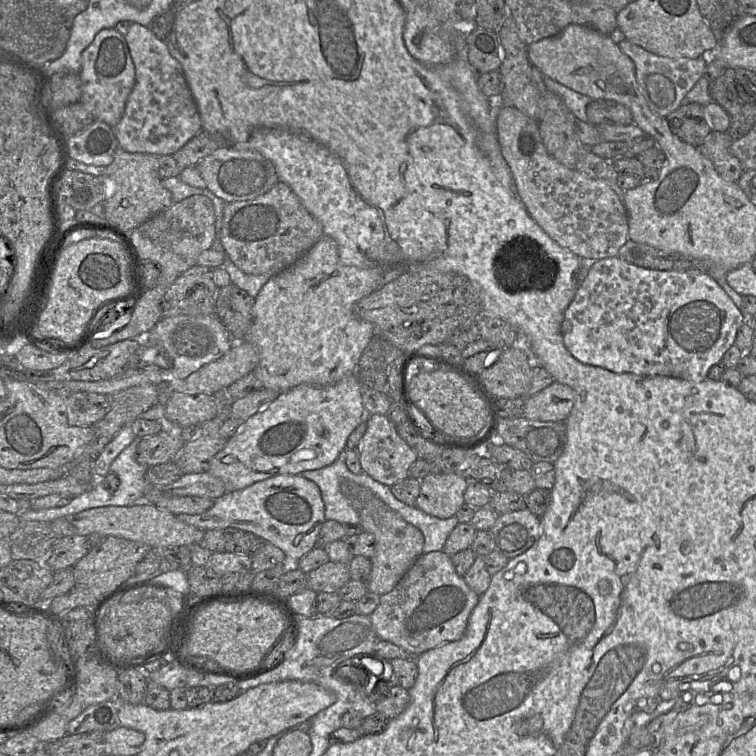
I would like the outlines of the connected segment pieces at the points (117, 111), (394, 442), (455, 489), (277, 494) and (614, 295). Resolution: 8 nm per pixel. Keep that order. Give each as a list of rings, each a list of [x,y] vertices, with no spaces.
[[[115,28],[100,30],[82,52],[79,75],[82,82],[80,102],[96,121],[115,127],[123,116],[127,99],[135,84],[135,67],[124,36]]]
[[[369,414],[366,431],[359,441],[357,452],[364,473],[375,481],[392,486],[408,477],[408,469],[418,458],[417,454],[399,436],[396,425],[387,415]]]
[[[429,473],[422,478],[415,506],[439,519],[453,517],[462,507],[467,480],[451,473]]]
[[[298,474],[277,475],[242,490],[226,492],[213,500],[212,507],[202,514],[176,516],[203,531],[237,528],[251,532],[280,548],[287,558],[287,568],[297,567],[297,562],[316,546],[319,530],[326,521],[319,487]]]
[[[619,257],[594,261],[576,295],[564,313],[561,325],[563,343],[570,354],[579,362],[607,369],[614,373],[632,373],[639,376],[667,376],[694,383],[703,382],[710,368],[722,362],[726,351],[734,345],[738,329],[745,323],[746,314],[741,312],[719,284],[702,272],[659,271],[630,264]]]

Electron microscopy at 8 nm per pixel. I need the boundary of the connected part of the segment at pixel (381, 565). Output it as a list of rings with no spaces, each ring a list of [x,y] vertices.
[[[347,480],[340,484],[340,491],[358,513],[363,532],[371,533],[375,537],[375,548],[370,558],[371,572],[366,588],[379,596],[384,595],[397,585],[415,560],[423,555],[424,536],[370,489]]]

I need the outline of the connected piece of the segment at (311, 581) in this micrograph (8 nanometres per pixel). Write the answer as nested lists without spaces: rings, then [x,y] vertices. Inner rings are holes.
[[[329,561],[306,574],[306,587],[316,593],[338,592],[350,579],[348,564]]]

